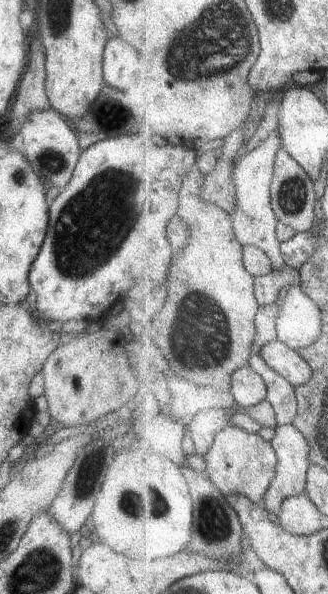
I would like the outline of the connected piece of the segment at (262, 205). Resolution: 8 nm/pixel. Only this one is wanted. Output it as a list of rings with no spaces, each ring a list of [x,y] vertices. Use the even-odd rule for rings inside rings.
[[[280,131],[270,133],[250,153],[235,160],[234,187],[236,187],[236,211],[230,213],[235,224],[235,233],[243,246],[254,245],[262,249],[273,262],[273,269],[284,267],[285,261],[280,253],[280,241],[276,235],[278,217],[272,209],[271,186],[275,175],[276,155],[284,148]]]

